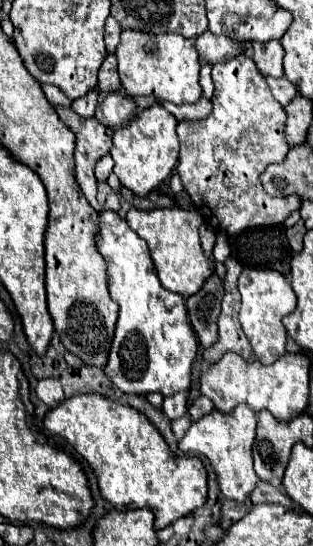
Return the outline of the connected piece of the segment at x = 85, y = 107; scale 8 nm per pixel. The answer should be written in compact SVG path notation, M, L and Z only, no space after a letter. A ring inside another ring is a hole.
M94 89L92 93L88 93L88 95L80 97L80 99L74 99L72 109L76 109L84 117L92 117L94 109L96 109L96 103L98 103L96 99L98 99L98 89Z

